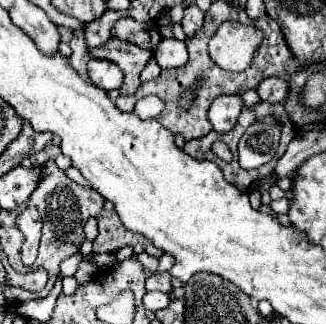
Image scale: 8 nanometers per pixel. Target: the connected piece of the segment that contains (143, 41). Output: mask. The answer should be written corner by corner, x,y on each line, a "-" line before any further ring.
131,17
119,19
119,21
113,25
113,29
111,29
111,37
121,39
121,41
127,41
127,43
133,43
133,45
143,47
143,49
147,49
147,51
155,51
155,47
157,47
159,41
161,41
161,33
159,33
155,27
137,23
137,21
131,19

